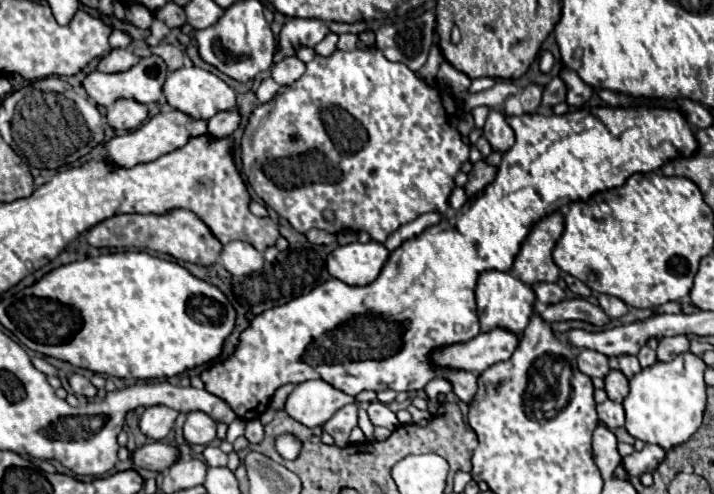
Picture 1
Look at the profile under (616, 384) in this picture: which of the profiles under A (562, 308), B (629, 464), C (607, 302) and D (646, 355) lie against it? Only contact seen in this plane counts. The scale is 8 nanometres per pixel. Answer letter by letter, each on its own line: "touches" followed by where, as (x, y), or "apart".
A: apart
B: apart
C: apart
D: apart

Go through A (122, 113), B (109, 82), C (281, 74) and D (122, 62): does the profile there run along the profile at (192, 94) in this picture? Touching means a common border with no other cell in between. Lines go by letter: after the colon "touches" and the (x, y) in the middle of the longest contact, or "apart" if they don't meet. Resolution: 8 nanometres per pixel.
A: apart
B: touches (162, 85)
C: apart
D: apart

